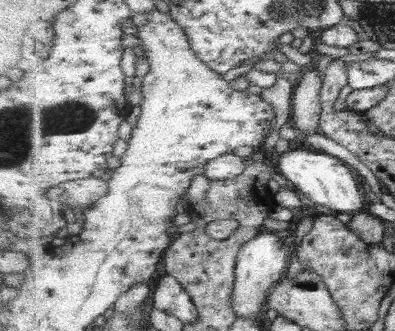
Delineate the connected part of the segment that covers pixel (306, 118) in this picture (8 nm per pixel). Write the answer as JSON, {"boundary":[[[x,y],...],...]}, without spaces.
{"boundary":[[[315,65],[304,68],[296,81],[291,121],[299,130],[300,144],[305,142],[309,133],[318,133],[323,111],[320,98],[322,86],[323,80]]]}

